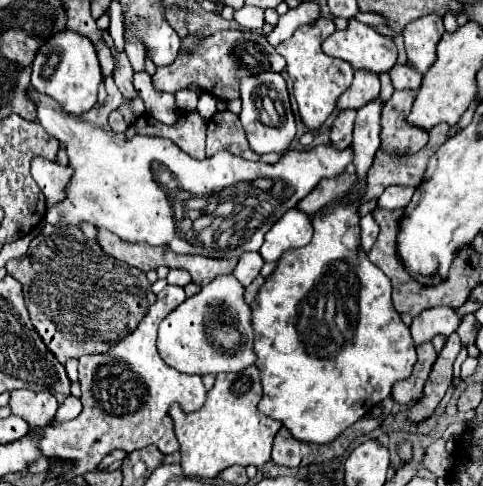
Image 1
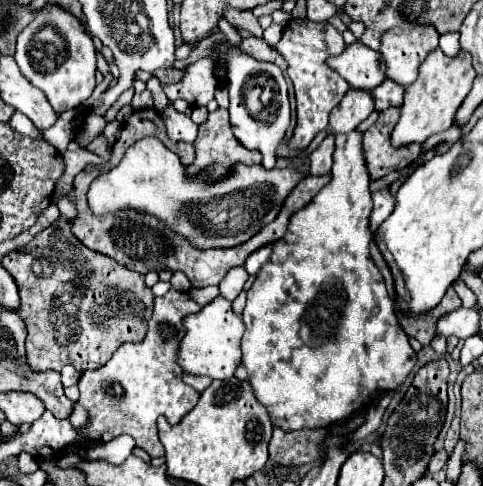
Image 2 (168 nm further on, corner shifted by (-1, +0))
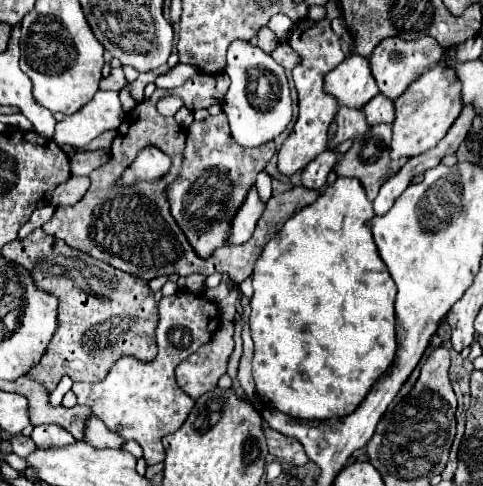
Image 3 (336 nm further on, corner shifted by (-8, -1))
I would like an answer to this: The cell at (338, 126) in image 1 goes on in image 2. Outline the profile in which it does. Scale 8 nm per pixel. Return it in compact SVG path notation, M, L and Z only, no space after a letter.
M329 133L323 143L311 153L309 175L325 175L331 173L333 167L333 151L335 151L335 135Z

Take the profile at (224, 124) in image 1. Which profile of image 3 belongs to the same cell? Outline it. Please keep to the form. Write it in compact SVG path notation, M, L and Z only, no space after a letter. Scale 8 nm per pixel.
M224 112L218 116L206 116L186 128L182 168L178 178L166 188L166 198L170 202L170 214L186 234L196 256L210 258L216 248L228 244L236 212L256 182L258 172L266 168L274 154L274 142L266 142L258 148L244 148L236 144L230 136Z

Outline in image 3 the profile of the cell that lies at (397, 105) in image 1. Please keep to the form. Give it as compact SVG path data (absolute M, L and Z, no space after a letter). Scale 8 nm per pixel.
M372 126L372 128L368 128L368 132L364 136L354 138L350 150L346 150L342 156L338 156L338 160L334 164L334 172L338 176L348 176L348 178L360 180L360 184L366 190L368 200L374 200L378 190L380 190L380 186L390 176L394 176L406 162L406 158L402 158L400 162L390 158L390 154L388 154L388 142L390 140L392 140L392 126Z

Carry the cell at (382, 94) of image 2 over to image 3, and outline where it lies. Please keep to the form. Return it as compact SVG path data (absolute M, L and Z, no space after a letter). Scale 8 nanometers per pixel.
M382 94L374 96L372 102L368 102L364 106L364 114L366 114L366 122L368 126L376 126L376 124L392 124L392 102L388 102L388 98L384 98Z

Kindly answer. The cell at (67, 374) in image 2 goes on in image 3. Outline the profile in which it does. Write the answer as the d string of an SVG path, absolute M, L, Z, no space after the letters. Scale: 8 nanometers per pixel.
M62 378L62 382L50 392L50 400L48 400L50 406L60 406L64 394L66 394L70 388L72 388L72 380L70 380L70 378Z

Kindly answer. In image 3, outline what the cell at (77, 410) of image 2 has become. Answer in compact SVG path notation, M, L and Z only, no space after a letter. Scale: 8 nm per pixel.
M94 416L86 424L86 436L84 436L84 440L90 446L96 446L96 448L122 448L122 444L126 442L122 436L118 436L112 430L108 430L104 426L104 422L96 420Z

